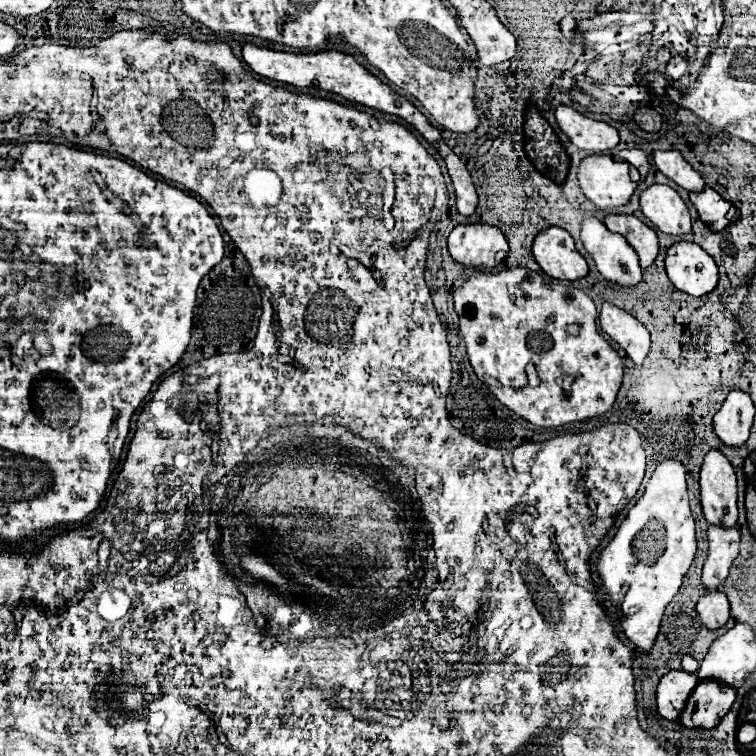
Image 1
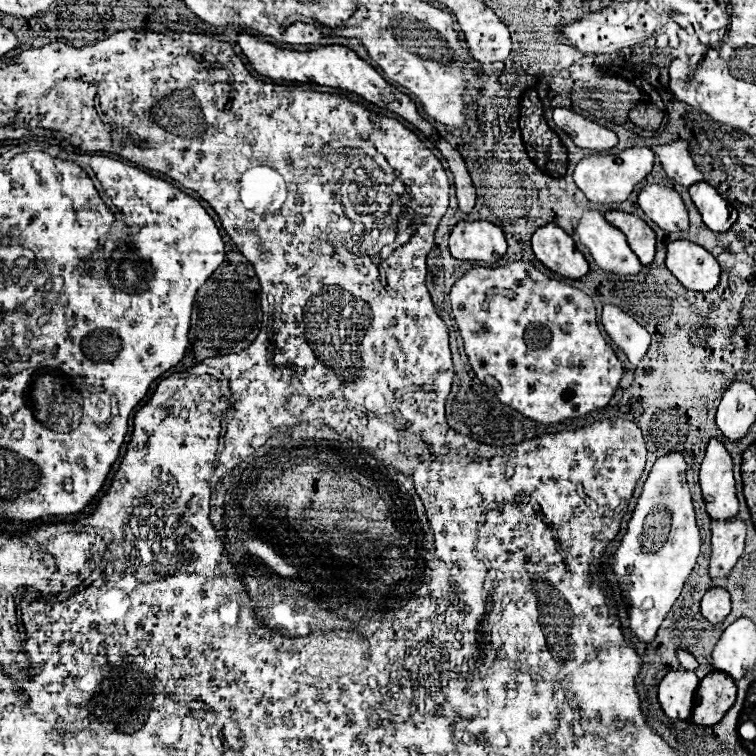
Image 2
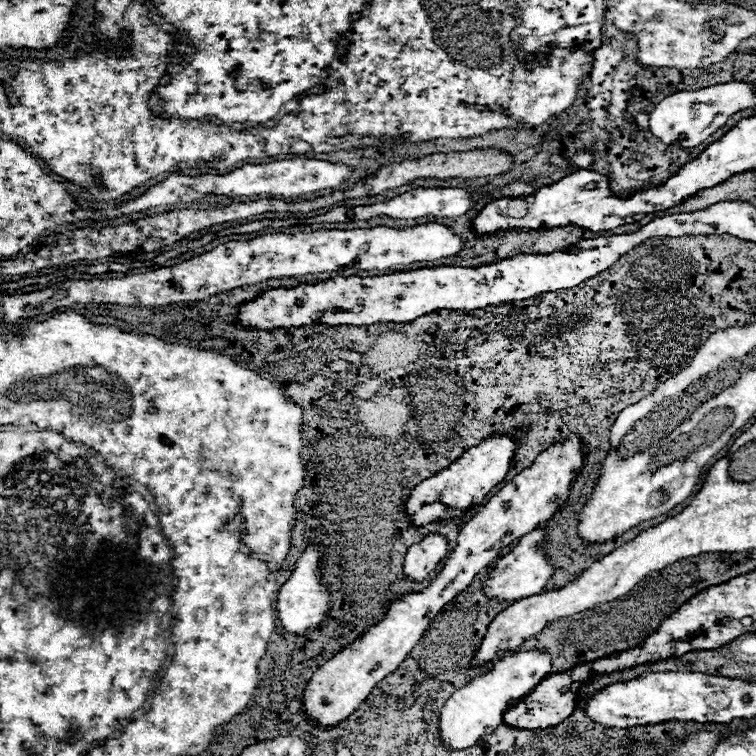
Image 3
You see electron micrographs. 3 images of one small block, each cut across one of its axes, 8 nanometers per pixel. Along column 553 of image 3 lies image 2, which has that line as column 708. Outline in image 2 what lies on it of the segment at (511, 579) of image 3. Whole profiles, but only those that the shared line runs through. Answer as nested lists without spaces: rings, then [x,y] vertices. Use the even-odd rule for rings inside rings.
[[[712,520],[712,554],[708,574],[712,580],[728,576],[744,552],[746,526],[742,520]]]

